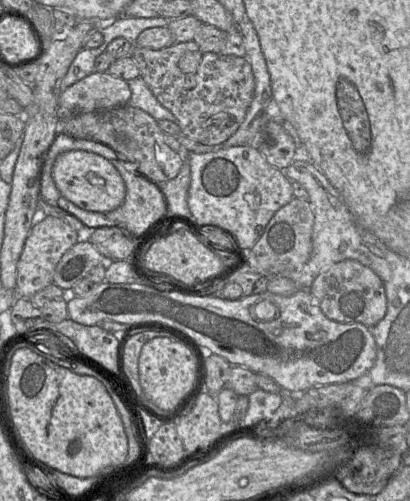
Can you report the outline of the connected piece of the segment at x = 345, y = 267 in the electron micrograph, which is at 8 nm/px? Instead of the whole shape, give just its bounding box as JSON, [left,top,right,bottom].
[308,260,387,327]

